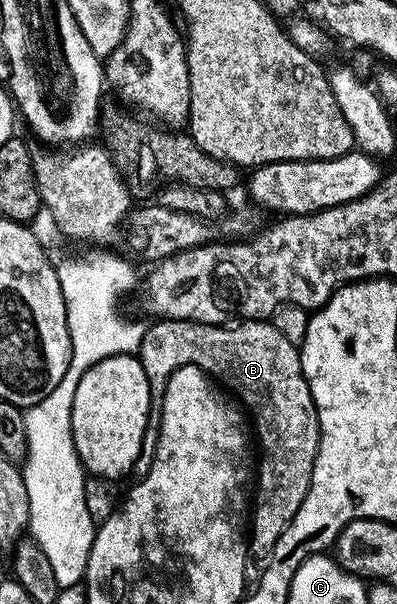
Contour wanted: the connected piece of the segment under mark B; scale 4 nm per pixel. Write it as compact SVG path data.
M165 319L153 323L154 326L151 324L147 328L136 354L148 379L150 410L144 439L140 443L140 455L136 455L132 470L133 476L140 478L148 475L152 467L166 378L185 365L200 367L245 406L253 432L254 429L258 432L262 458L256 461L258 490L254 493L254 530L248 533L248 553L253 560L255 557L259 563L265 562L276 547L276 539L284 535L284 527L288 527L296 511L300 511L304 495L308 495L320 443L318 412L302 374L299 346L290 343L266 319L242 319L229 325L201 325L195 321Z

